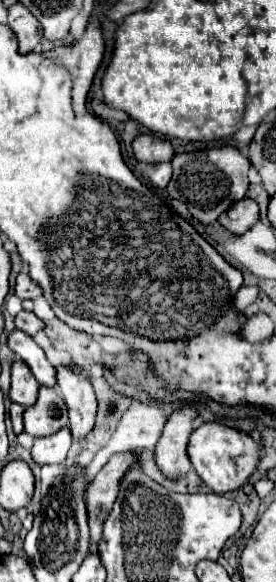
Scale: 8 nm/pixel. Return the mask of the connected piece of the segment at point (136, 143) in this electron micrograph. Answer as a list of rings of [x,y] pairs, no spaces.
[[[143,134],[133,140],[133,152],[139,162],[169,162],[173,158],[173,146],[165,136]]]

